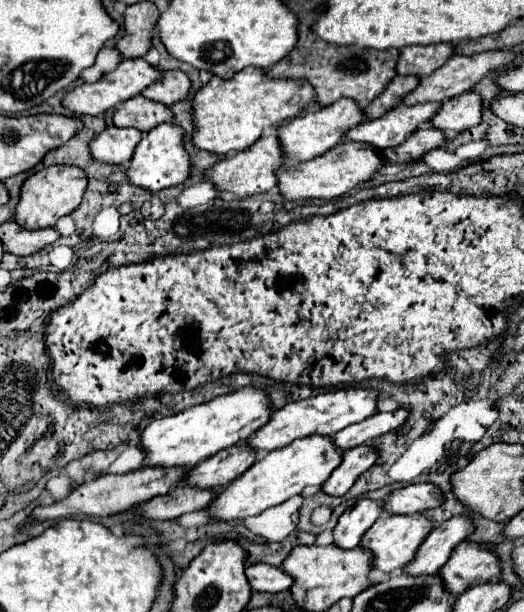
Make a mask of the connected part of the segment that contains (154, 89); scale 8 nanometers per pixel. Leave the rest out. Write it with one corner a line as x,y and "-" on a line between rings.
163,71
157,83
151,83
149,87
145,87
145,91
141,91
141,95
145,95
147,99
163,105
173,105
185,99
187,93
189,93
189,79
181,71

